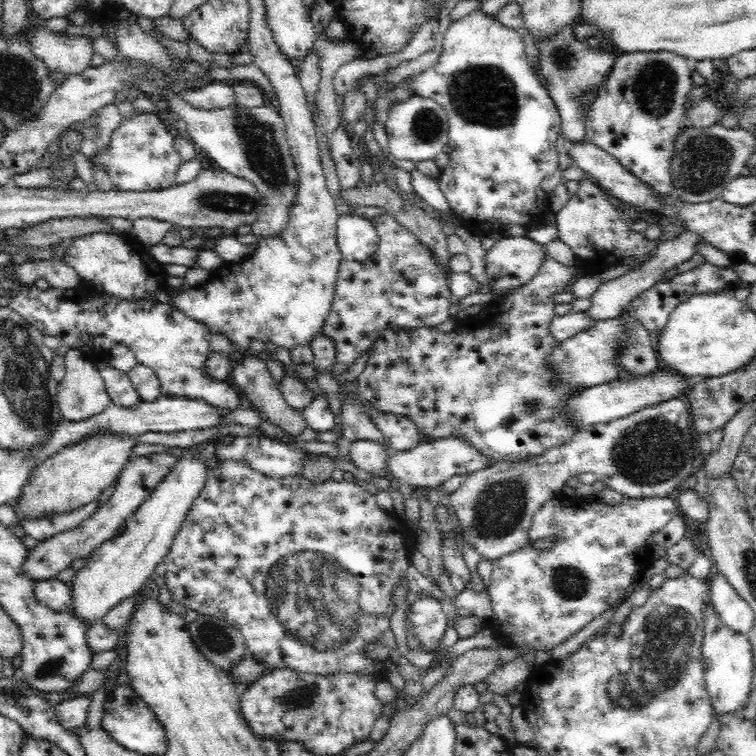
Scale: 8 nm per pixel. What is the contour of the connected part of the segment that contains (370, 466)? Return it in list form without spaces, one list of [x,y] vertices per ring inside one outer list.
[[[355,440],[351,443],[350,456],[358,468],[389,480],[386,475],[386,462],[391,455],[386,446],[374,440]]]

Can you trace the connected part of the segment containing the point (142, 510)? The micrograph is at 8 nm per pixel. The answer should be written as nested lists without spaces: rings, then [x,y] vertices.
[[[187,453],[182,458],[178,458],[173,470],[168,472],[160,484],[154,488],[152,494],[144,502],[141,502],[139,507],[136,507],[136,510],[131,514],[132,516],[124,522],[124,525],[120,526],[117,535],[96,547],[85,558],[85,566],[78,570],[77,575],[73,578],[71,587],[73,616],[76,616],[77,620],[90,626],[90,624],[102,619],[121,600],[133,596],[149,584],[150,575],[153,574],[154,567],[167,555],[180,524],[184,522],[187,510],[191,508],[192,502],[198,497],[204,486],[207,474],[208,468],[205,466],[203,459],[201,459],[201,455],[194,457]]]

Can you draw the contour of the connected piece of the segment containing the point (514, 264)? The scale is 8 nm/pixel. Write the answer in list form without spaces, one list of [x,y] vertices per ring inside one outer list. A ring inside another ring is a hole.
[[[526,236],[502,238],[486,252],[486,274],[491,282],[490,293],[502,295],[524,286],[540,270],[547,256],[545,245]]]

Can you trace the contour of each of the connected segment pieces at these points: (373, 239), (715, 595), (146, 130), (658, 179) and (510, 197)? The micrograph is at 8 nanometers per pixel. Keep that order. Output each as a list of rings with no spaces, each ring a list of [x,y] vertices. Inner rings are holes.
[[[350,210],[337,218],[335,227],[343,259],[364,262],[376,252],[379,236],[371,220]]]
[[[718,571],[712,577],[712,605],[716,607],[716,614],[721,624],[732,629],[734,633],[748,633],[752,628],[754,614],[749,608],[748,601],[740,597],[726,575]]]
[[[152,113],[138,114],[132,120],[124,120],[111,134],[108,150],[99,150],[99,155],[91,159],[92,170],[104,167],[122,191],[141,193],[171,188],[177,185],[176,174],[182,164],[179,154],[173,149],[171,132]]]
[[[667,51],[616,55],[585,118],[587,140],[611,154],[658,196],[674,195],[670,166],[674,142],[688,121],[684,102],[692,88],[691,61]]]
[[[477,10],[469,12],[460,19],[452,19],[445,33],[446,40],[443,41],[444,54],[442,54],[442,58],[434,66],[428,67],[416,75],[413,92],[422,98],[435,100],[448,113],[449,146],[452,147],[452,152],[449,154],[449,162],[443,175],[437,178],[437,184],[444,194],[446,206],[456,217],[458,226],[473,230],[478,234],[500,231],[502,226],[510,223],[521,224],[525,227],[535,226],[548,209],[548,195],[542,188],[542,180],[552,176],[558,168],[558,148],[556,146],[558,146],[558,138],[561,134],[560,113],[550,98],[548,90],[540,84],[528,65],[523,40],[516,30],[502,26],[494,16]]]

